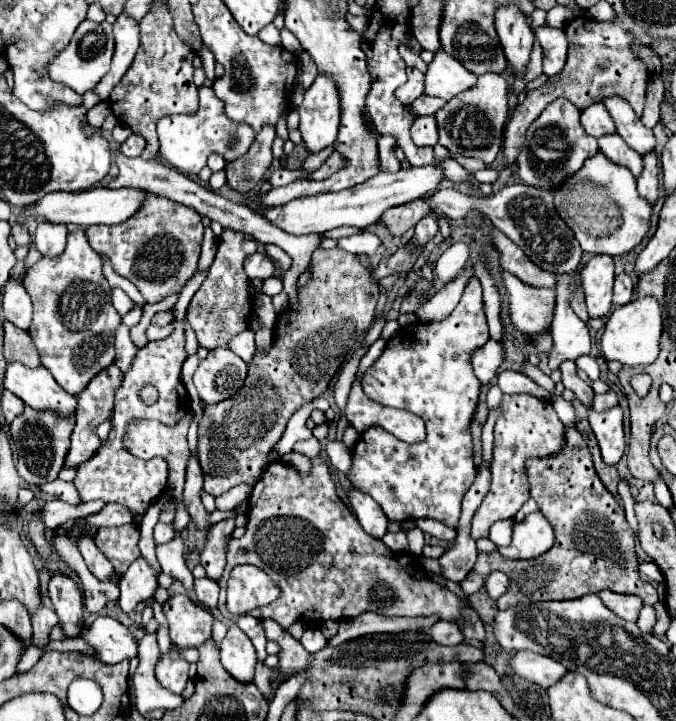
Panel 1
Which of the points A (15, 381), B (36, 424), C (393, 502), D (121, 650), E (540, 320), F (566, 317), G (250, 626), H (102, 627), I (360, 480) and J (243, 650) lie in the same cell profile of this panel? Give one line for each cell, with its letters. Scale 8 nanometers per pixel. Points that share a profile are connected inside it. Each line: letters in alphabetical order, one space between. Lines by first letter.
A
B
C I
D H
E
F
G
J

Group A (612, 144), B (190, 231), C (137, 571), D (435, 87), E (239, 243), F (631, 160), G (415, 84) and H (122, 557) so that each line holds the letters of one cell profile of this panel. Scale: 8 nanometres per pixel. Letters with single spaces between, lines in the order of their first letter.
A F
B
C
D
E
G
H

